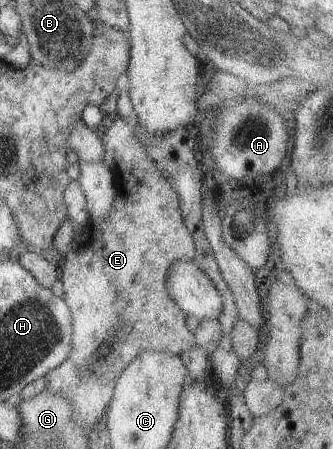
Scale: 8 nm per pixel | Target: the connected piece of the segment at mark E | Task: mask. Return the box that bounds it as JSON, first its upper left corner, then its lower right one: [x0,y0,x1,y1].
[43,114,195,429]

